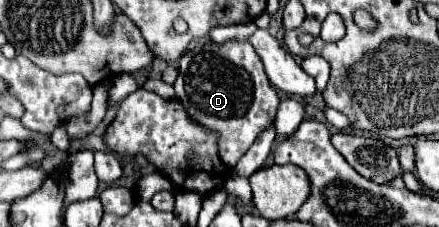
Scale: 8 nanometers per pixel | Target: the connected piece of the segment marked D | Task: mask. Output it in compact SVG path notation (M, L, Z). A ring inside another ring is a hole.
M199 38L189 44L189 50L181 56L179 76L175 80L175 96L187 110L187 114L207 128L209 132L219 134L219 156L227 168L235 168L237 160L245 154L245 150L255 142L255 138L275 120L275 112L279 106L277 90L267 80L263 70L263 62L257 52L245 40L227 40L223 44L215 44L209 38Z

